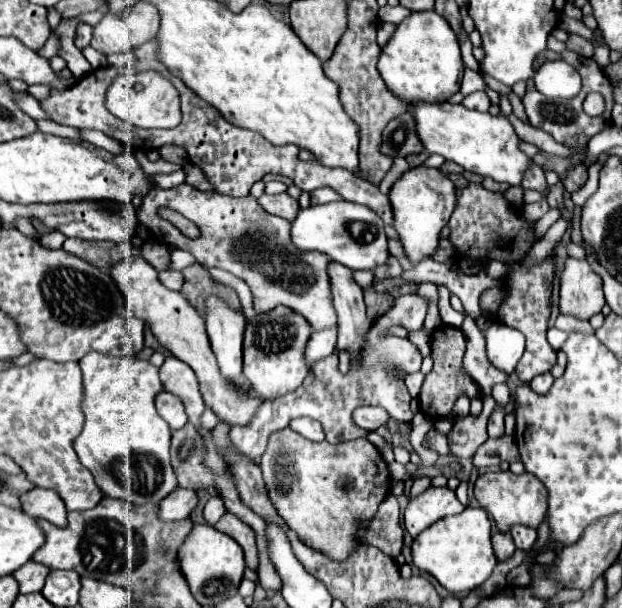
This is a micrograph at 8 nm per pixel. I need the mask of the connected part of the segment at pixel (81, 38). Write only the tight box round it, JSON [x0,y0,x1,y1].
[75,25,93,49]

